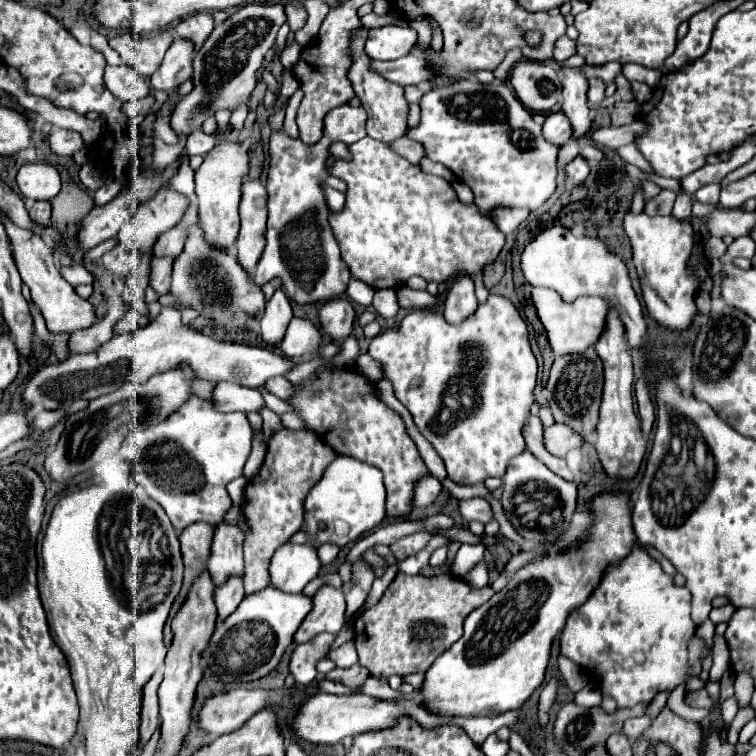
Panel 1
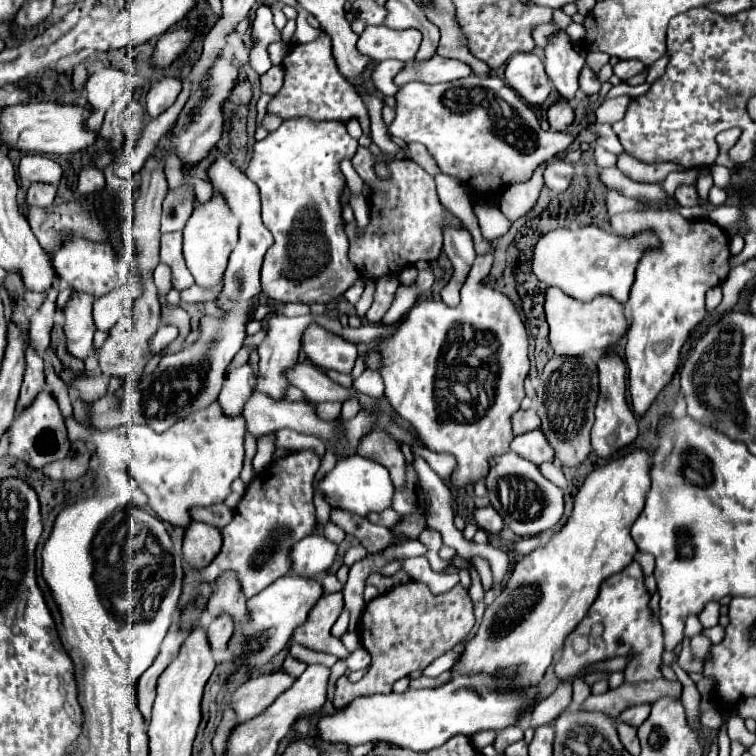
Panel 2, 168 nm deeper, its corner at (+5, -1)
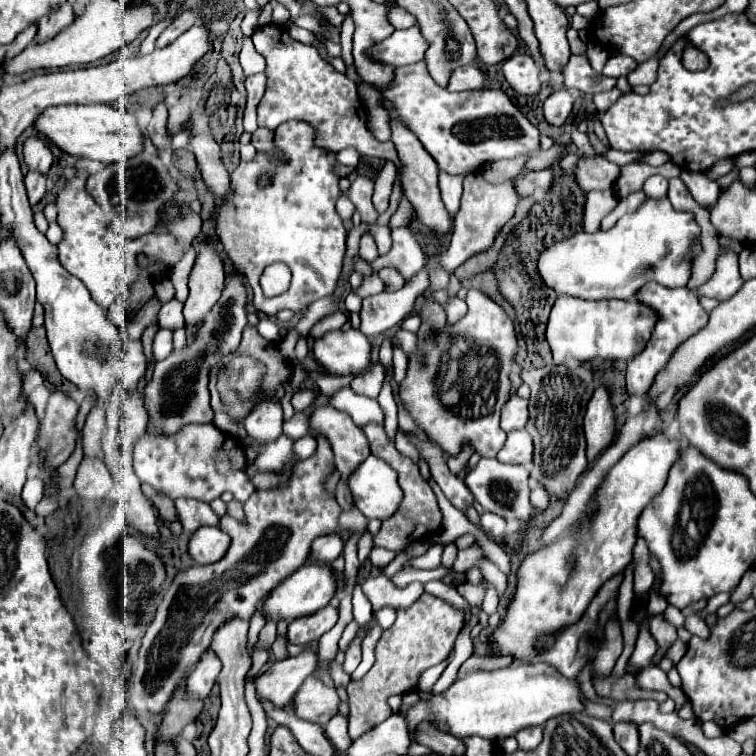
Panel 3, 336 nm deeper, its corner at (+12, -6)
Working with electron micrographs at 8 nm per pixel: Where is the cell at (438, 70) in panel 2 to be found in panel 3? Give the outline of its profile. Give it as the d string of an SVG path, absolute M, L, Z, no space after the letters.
M464 65L452 71L450 81L446 85L448 91L470 91L484 87L484 73L476 65Z

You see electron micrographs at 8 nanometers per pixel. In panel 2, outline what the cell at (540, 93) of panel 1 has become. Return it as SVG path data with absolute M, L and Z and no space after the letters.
M513 54L505 68L507 84L529 104L541 104L553 90L551 80L543 68L543 60L529 54Z

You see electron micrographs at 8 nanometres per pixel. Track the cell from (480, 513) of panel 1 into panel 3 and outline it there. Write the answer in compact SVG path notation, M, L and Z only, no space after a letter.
M486 511L486 513L480 515L480 527L484 529L486 535L490 535L490 537L500 537L500 535L504 535L506 521L504 521L502 517Z

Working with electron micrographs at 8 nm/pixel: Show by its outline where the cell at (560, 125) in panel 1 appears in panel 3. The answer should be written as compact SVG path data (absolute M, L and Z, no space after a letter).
M560 89L560 91L554 91L546 101L544 101L544 117L550 125L554 127L560 127L564 125L564 121L570 117L572 113L572 105L574 105L574 99L570 95L570 91L566 89Z

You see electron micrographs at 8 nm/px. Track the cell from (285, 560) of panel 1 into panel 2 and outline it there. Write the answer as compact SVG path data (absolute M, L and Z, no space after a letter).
M311 534L297 542L291 552L291 572L307 576L323 576L337 556L337 544L327 540L323 534Z

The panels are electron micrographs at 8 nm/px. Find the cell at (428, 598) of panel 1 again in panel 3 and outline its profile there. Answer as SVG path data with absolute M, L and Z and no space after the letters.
M420 595L410 607L396 609L396 621L390 629L382 631L376 643L376 663L360 679L346 687L348 693L348 733L352 739L364 735L376 723L390 717L390 707L386 699L390 695L404 695L416 687L418 675L428 667L434 667L448 659L454 649L454 641L464 627L464 611L456 609L448 601L434 595Z

